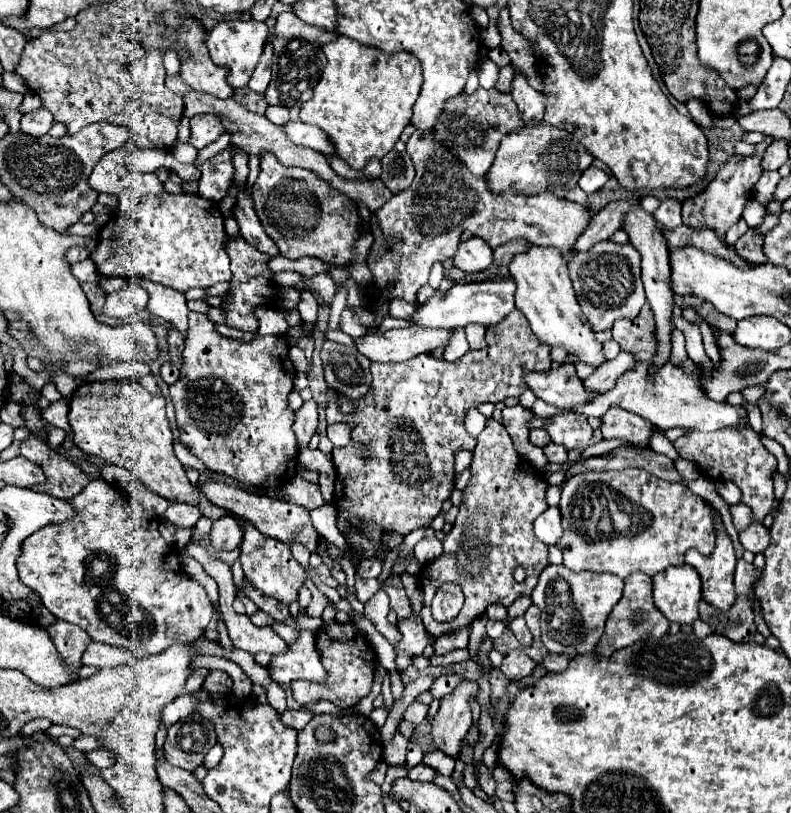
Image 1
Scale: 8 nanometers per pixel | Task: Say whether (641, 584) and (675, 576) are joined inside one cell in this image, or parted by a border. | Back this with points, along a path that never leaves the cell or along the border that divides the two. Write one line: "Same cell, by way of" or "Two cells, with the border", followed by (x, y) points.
Two cells, with the border (652, 576), (654, 605), (656, 605), (656, 607), (661, 611), (661, 614), (664, 614), (665, 618), (668, 619), (668, 621), (671, 623)

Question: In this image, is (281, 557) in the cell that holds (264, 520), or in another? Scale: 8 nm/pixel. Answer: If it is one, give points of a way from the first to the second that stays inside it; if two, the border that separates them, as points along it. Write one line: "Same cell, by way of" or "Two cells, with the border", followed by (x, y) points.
Two cells, with the border (238, 519), (247, 519), (256, 529), (260, 530), (260, 533), (278, 539), (282, 543), (289, 544)

